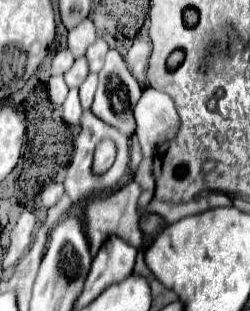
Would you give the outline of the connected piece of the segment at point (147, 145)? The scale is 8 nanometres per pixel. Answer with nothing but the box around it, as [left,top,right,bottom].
[135,87,179,155]

